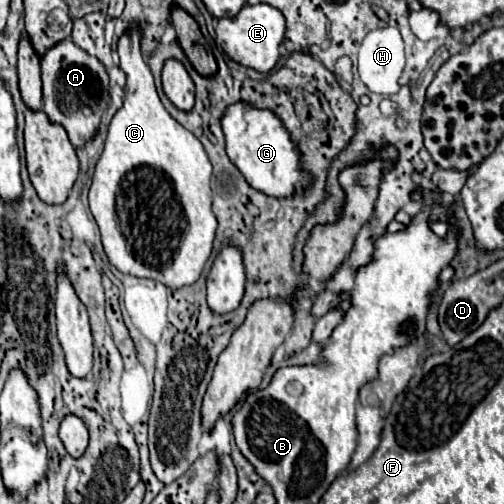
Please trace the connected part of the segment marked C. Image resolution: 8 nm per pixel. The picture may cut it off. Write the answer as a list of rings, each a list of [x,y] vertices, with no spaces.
[[[132,26],[118,40],[128,96],[110,122],[88,200],[112,266],[122,274],[152,278],[168,288],[182,288],[200,278],[212,252],[216,232],[216,218],[210,210],[212,164],[200,140],[162,106],[140,42],[140,26]]]

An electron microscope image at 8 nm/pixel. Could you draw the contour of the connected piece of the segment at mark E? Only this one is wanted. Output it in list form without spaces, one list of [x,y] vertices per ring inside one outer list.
[[[244,4],[234,18],[220,18],[216,24],[216,42],[238,64],[258,72],[270,72],[278,62],[278,46],[284,40],[284,16],[268,4]]]

